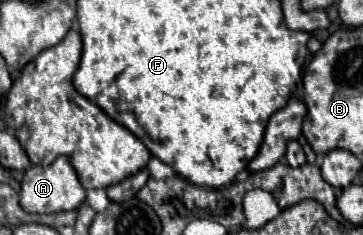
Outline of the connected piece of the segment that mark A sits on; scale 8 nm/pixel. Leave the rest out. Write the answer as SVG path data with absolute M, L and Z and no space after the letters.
M59 156L49 166L31 166L21 182L21 208L25 212L51 214L63 210L77 210L85 200L85 188L81 186L75 168L67 160L67 156Z

